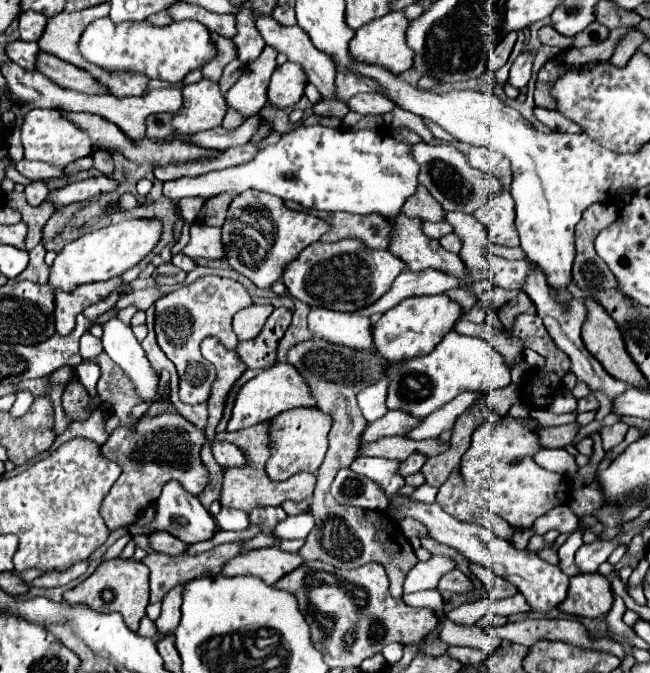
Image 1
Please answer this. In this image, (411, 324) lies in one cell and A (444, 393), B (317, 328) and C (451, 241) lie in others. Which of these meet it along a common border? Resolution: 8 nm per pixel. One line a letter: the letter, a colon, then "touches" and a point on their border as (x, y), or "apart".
A: touches (430, 350)
B: touches (372, 338)
C: apart

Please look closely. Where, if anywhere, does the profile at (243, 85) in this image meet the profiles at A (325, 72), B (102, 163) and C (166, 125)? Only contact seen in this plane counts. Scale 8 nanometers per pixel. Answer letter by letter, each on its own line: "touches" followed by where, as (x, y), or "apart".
A: touches (273, 48)
B: apart
C: touches (225, 100)

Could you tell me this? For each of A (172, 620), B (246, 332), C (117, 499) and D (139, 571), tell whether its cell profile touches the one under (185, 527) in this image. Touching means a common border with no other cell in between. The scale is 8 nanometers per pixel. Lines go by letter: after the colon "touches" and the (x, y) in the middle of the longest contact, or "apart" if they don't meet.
A: apart
B: apart
C: touches (179, 484)
D: apart

